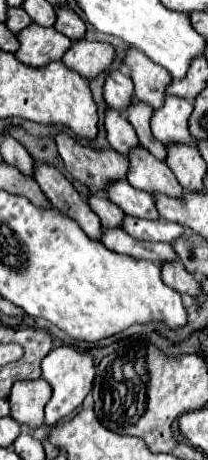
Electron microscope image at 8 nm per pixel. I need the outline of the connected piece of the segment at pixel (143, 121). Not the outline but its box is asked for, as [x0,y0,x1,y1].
[127,100,167,162]

